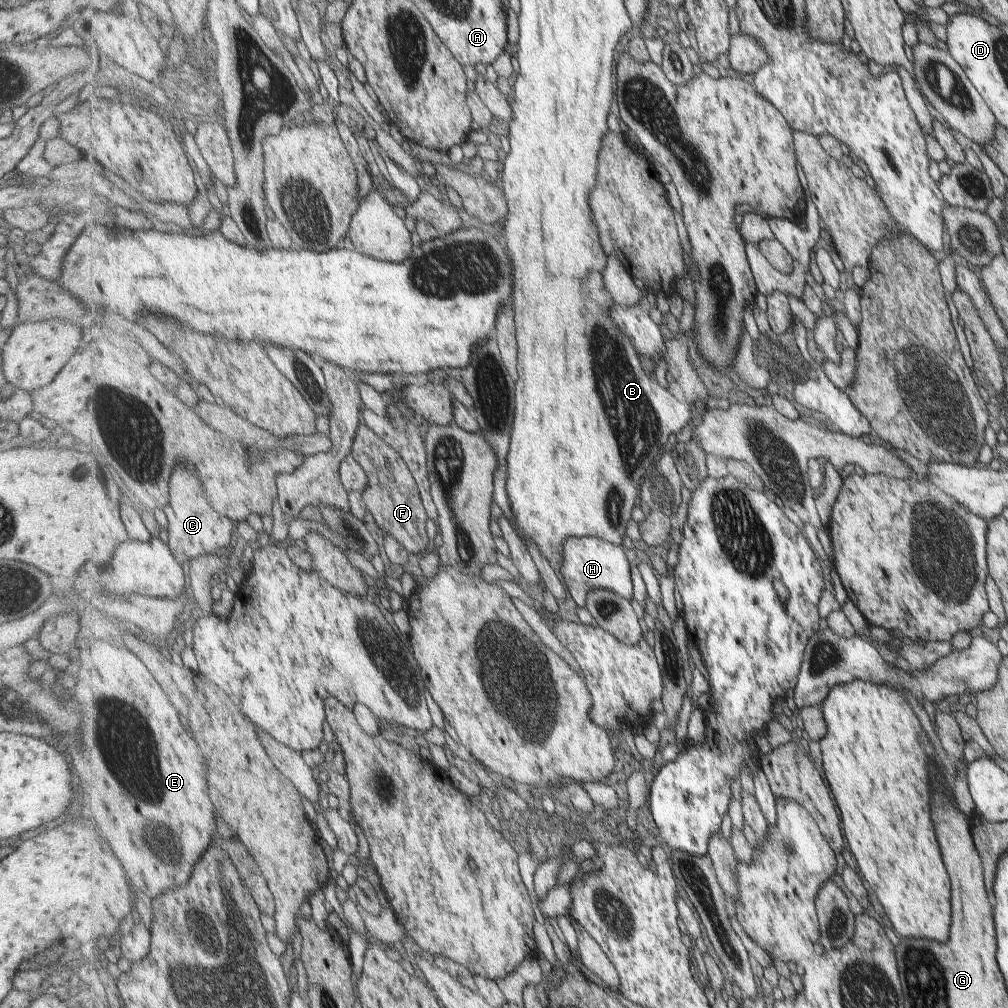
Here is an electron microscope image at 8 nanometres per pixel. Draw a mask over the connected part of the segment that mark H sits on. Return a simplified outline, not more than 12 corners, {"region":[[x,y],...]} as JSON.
{"region":[[566,543],[560,573],[577,606],[595,590],[634,601],[621,545]]}

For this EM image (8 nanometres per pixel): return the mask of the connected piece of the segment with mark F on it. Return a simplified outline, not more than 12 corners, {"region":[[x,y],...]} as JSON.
{"region":[[367,420],[351,454],[376,524],[428,554],[428,513],[403,456]]}

